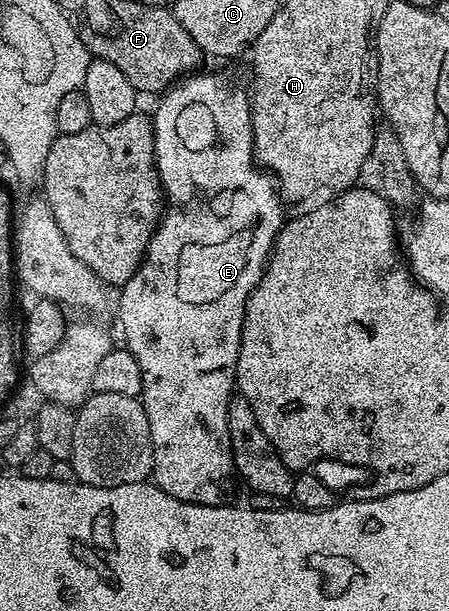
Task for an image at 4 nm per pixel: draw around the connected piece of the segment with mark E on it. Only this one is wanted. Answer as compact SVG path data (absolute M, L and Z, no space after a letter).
M190 74L181 82L175 83L161 97L158 109L152 112L154 126L154 165L162 182L164 200L167 205L175 204L175 208L163 215L158 229L155 230L146 258L136 270L136 274L127 284L121 285L122 297L116 300L116 320L122 323L122 332L126 335L125 347L136 358L142 371L141 402L146 411L152 450L154 451L153 483L160 490L172 494L172 498L183 500L189 504L221 504L230 484L230 476L235 475L234 451L230 449L228 434L228 406L236 392L238 374L238 355L242 341L242 327L246 303L252 290L262 280L262 273L268 267L270 253L274 251L274 240L284 225L282 218L283 197L271 173L261 167L254 154L254 118L252 115L252 96L238 84L233 84L226 76L198 76Z

